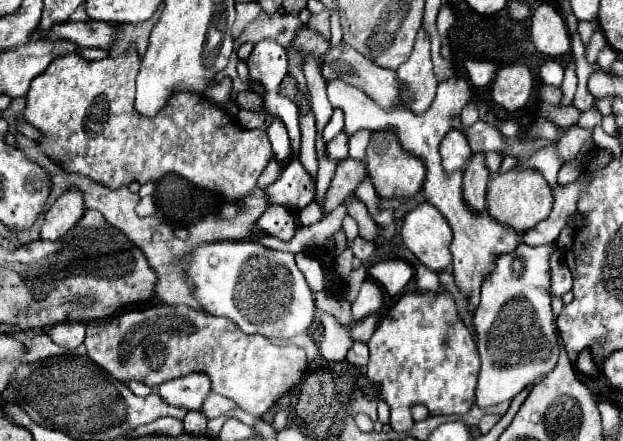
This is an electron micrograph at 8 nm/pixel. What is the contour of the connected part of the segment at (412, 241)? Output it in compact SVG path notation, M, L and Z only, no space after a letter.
M428 201L406 213L400 235L404 245L430 271L442 271L452 263L452 229L446 225L442 213L438 213L438 209L434 209Z

